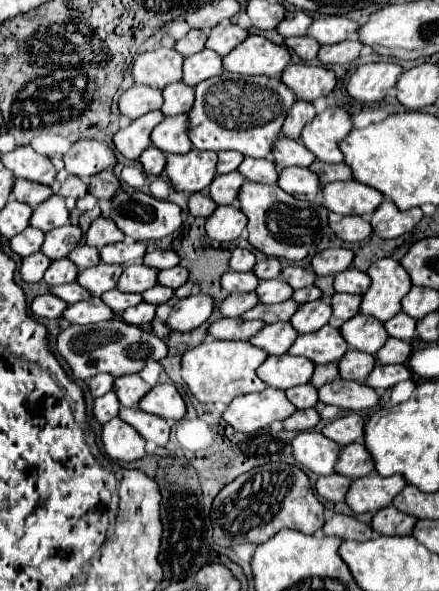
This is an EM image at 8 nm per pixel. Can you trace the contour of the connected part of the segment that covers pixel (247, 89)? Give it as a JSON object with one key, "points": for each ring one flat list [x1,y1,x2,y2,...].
{"points":[[222,72,220,76,208,78,196,86,196,100,190,116,190,140,198,150,236,150,252,158,272,158,272,144,282,134,282,124,288,110,296,102,294,92,280,80,268,76,232,76,232,72]]}

